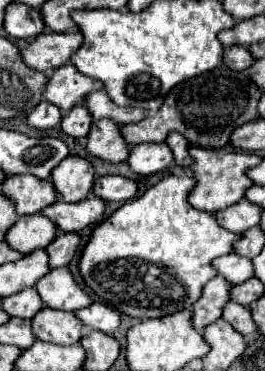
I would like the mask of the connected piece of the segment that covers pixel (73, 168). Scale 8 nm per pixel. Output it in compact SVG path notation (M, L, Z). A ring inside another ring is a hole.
M68 156L52 170L50 180L64 202L80 202L74 198L88 196L94 184L94 168L80 156Z

